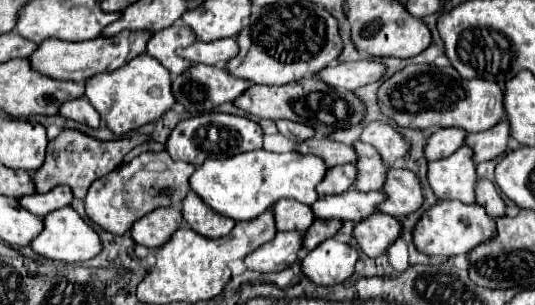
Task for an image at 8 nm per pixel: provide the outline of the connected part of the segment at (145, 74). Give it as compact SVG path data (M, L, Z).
M139 54L113 72L91 76L85 84L85 96L101 114L101 122L117 136L153 122L175 102L171 94L171 74L149 54Z

